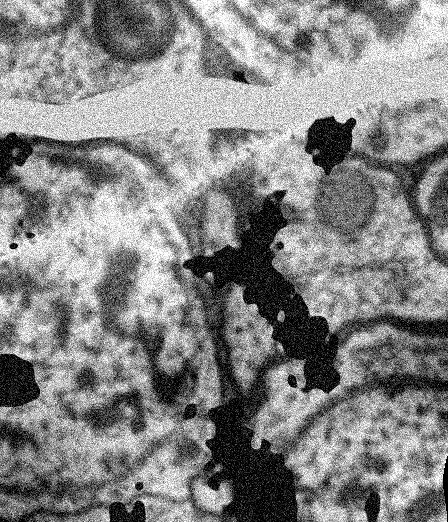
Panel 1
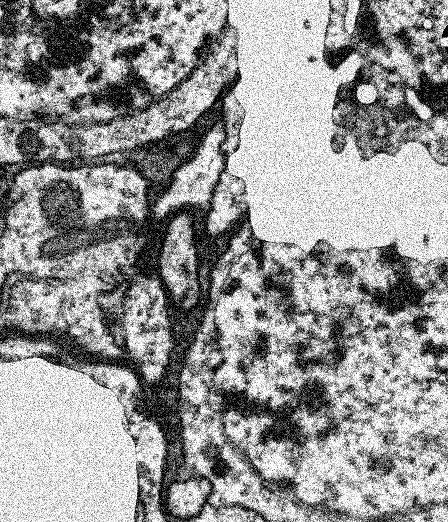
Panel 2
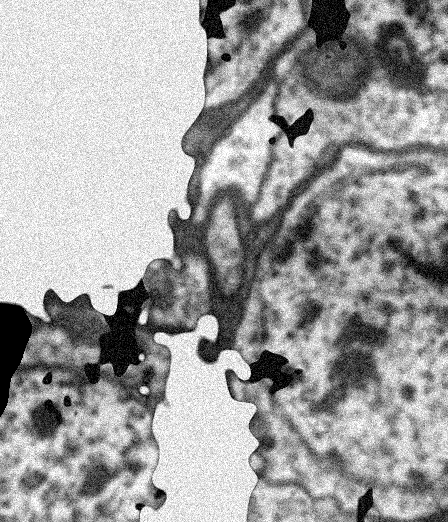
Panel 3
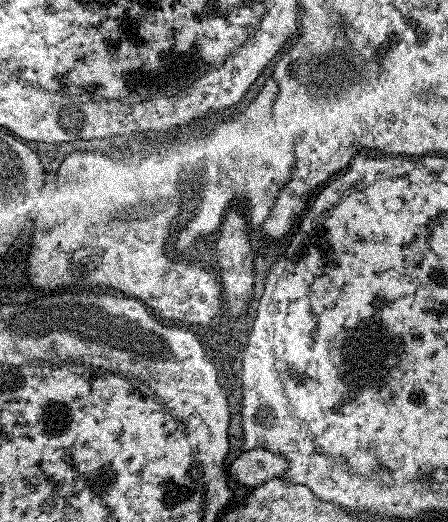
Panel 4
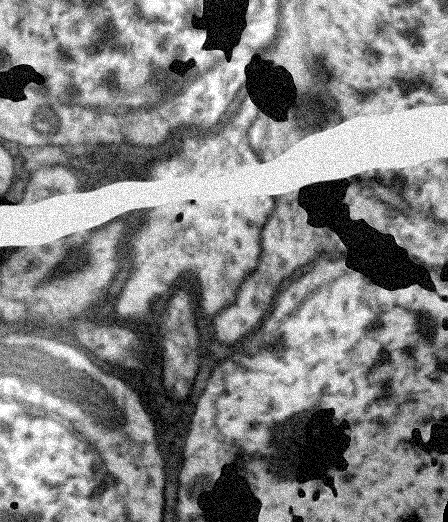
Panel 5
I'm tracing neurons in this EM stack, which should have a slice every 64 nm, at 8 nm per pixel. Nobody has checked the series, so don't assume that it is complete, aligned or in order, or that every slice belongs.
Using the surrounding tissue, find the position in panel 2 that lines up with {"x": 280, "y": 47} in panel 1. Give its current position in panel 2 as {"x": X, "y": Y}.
{"x": 145, "y": 106}

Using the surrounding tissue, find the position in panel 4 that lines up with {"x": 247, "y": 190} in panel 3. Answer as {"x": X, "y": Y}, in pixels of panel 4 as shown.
{"x": 261, "y": 190}

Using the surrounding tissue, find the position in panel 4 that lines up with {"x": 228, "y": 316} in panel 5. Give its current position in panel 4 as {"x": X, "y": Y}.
{"x": 274, "y": 231}

